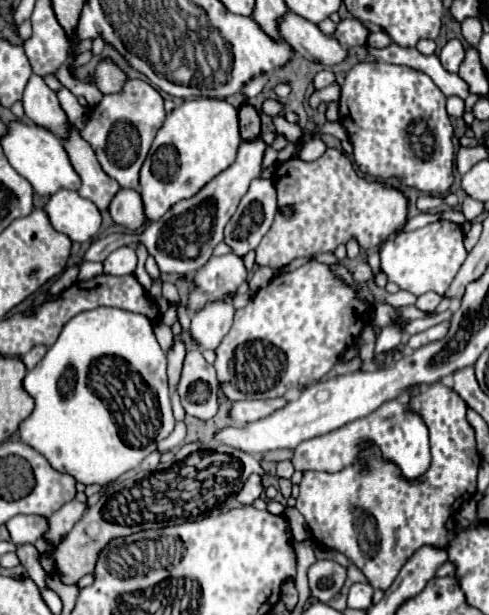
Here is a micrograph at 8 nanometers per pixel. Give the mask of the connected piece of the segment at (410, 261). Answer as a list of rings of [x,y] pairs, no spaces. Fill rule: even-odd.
[[[439,220],[413,232],[401,232],[387,240],[381,248],[381,270],[387,274],[389,282],[399,284],[401,290],[407,290],[415,296],[425,292],[437,292],[443,296],[465,258],[467,250],[463,246],[461,226],[455,222]]]

